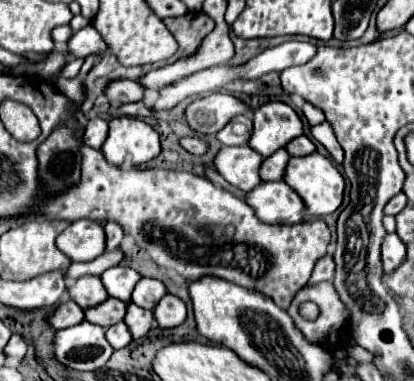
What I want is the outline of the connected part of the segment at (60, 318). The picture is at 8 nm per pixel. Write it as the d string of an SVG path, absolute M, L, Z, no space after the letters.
M63 301L59 303L59 307L55 309L53 317L49 319L49 323L55 327L55 329L65 329L65 327L73 327L77 323L81 323L85 319L83 315L83 309L77 307L75 301Z

